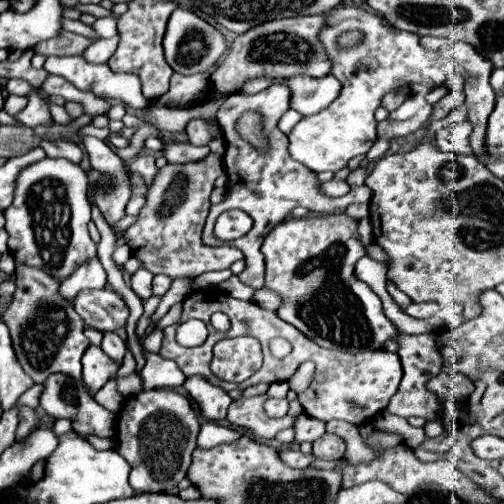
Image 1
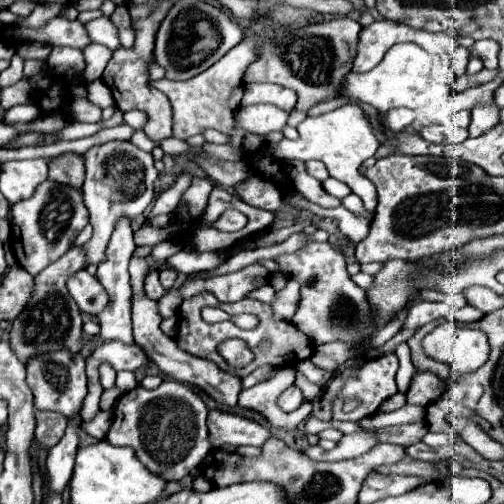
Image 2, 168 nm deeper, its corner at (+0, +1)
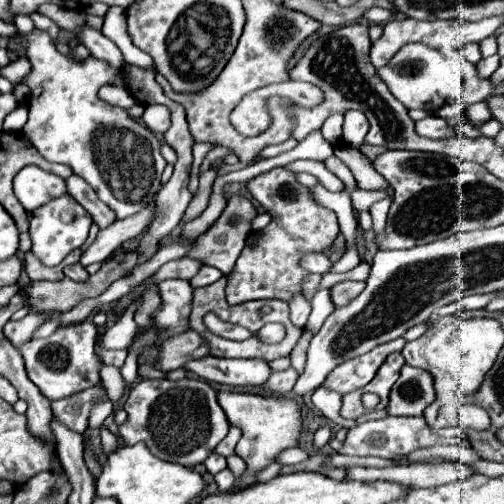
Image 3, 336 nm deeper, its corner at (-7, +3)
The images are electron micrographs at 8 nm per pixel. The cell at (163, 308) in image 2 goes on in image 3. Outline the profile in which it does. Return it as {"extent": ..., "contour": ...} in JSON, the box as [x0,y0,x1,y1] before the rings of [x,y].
{"extent":[191,266,223,288],"contour":[[[203,266],[195,278],[191,278],[191,286],[193,288],[199,288],[199,286],[207,286],[207,284],[213,284],[215,280],[219,280],[223,274],[217,270],[217,268],[211,268],[211,266]]]}

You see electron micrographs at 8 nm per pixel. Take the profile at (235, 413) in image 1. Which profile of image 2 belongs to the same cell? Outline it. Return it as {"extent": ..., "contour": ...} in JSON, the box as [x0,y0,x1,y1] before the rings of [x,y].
{"extent":[238,368,312,430],"contour":[[[282,368],[278,370],[272,378],[244,390],[238,398],[238,406],[246,408],[246,410],[254,410],[260,416],[264,416],[274,428],[280,430],[296,430],[300,422],[304,422],[310,414],[312,414],[312,404],[302,404],[298,410],[294,412],[284,412],[276,406],[278,396],[292,386],[296,380],[296,372],[294,368]]]}

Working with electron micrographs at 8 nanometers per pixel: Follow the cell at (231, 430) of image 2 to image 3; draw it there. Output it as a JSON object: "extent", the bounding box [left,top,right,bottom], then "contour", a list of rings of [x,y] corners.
{"extent":[219,392,301,490],"contour":[[[219,392],[219,404],[223,406],[229,424],[243,430],[243,436],[235,448],[235,454],[245,460],[247,468],[241,474],[241,478],[235,482],[231,490],[243,490],[251,484],[255,484],[257,472],[267,468],[271,462],[277,460],[277,456],[293,446],[299,446],[301,438],[301,406],[287,398],[287,396],[259,396],[259,394],[247,394],[247,392]]]}

